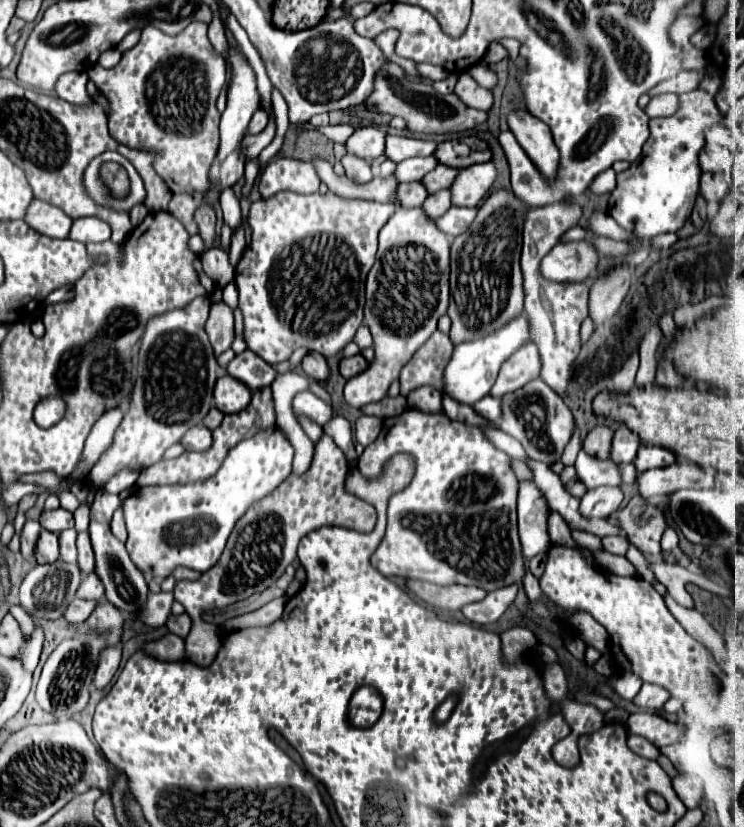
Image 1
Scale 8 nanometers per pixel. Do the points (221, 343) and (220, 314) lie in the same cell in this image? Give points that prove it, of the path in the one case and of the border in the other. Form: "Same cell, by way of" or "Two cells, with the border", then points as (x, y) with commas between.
Same cell, by way of (224, 330)

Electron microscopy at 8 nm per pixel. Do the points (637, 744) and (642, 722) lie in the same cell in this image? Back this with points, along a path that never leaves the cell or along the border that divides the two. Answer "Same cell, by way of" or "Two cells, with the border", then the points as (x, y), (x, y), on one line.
Two cells, with the border (628, 734), (640, 735), (641, 737), (645, 737), (647, 741), (653, 743), (653, 745), (655, 745), (655, 747), (658, 747), (660, 750)

